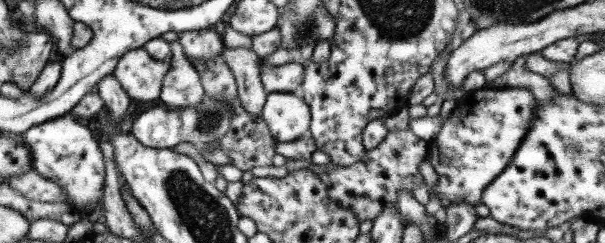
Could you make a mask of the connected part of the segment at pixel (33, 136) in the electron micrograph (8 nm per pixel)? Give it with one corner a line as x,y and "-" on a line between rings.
65,115
34,125
21,136
32,153
32,170
60,185
68,199
74,203
75,211
81,211
88,203
95,203
103,197
105,159
99,142
87,126
79,123
76,118

